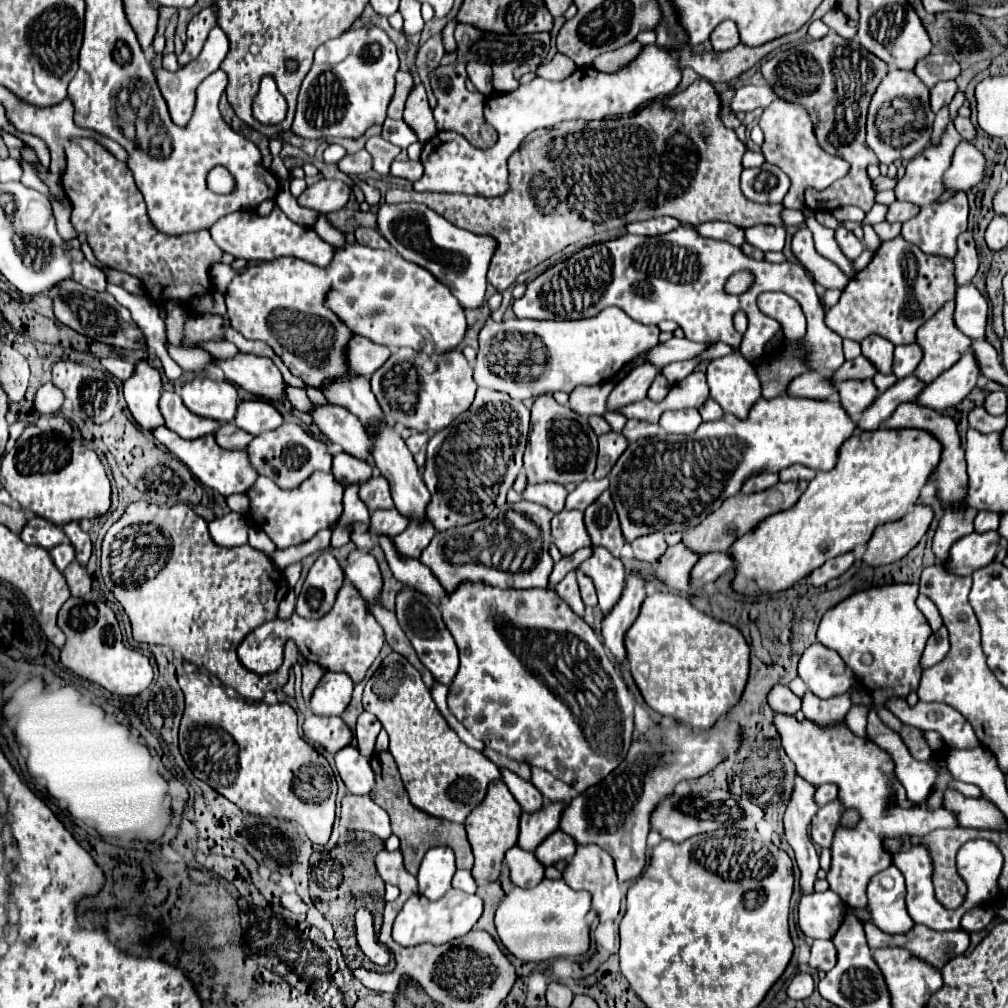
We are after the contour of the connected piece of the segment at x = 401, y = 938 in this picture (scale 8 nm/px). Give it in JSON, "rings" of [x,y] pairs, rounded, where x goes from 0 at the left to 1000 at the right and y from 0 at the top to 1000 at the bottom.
{"rings":[[[446,882],[438,892],[427,894],[421,888],[409,888],[399,904],[395,906],[389,922],[389,932],[401,939],[413,939],[419,936],[438,938],[450,930],[464,926],[474,910],[478,908],[478,892],[474,888],[464,888],[456,882]]]}

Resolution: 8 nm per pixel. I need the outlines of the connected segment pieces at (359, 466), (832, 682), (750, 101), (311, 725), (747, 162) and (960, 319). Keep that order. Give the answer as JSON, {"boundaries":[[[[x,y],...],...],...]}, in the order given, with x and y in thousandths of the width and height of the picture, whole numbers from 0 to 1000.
{"boundaries":[[[[339,447],[339,449],[331,451],[329,471],[337,481],[345,483],[345,481],[365,477],[369,473],[369,463],[363,457],[355,457],[353,453]]],[[[812,638],[804,640],[794,654],[792,670],[800,678],[800,682],[813,693],[825,693],[829,689],[839,688],[847,674],[847,668],[839,664],[839,658],[827,648]]],[[[738,84],[732,86],[728,96],[724,98],[722,106],[726,112],[736,112],[736,110],[748,110],[752,106],[762,106],[768,100],[768,92],[762,84]]],[[[308,709],[308,711],[304,711],[300,725],[302,725],[304,733],[317,737],[329,749],[335,747],[335,743],[343,741],[349,735],[349,725],[337,711]]],[[[741,149],[736,158],[738,167],[755,166],[758,162],[759,158],[756,151],[746,151]]],[[[966,283],[948,285],[948,309],[946,320],[962,336],[976,336],[980,313],[980,299]]]]}

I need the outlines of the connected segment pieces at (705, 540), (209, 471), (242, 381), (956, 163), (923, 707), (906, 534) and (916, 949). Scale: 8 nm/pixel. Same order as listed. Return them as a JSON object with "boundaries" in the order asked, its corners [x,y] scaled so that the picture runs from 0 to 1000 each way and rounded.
{"boundaries":[[[[794,477],[794,479],[770,479],[764,485],[758,485],[754,489],[748,491],[738,491],[738,489],[730,489],[728,493],[722,493],[714,505],[710,505],[708,509],[704,509],[694,521],[683,525],[677,533],[677,539],[690,551],[700,551],[700,549],[720,549],[724,545],[724,541],[736,533],[738,529],[742,529],[744,525],[748,525],[756,515],[772,509],[772,507],[780,507],[784,505],[792,493],[798,489],[802,477]]],[[[163,422],[151,426],[151,432],[161,441],[165,441],[169,449],[173,449],[179,455],[196,473],[196,477],[200,477],[204,483],[216,487],[222,493],[226,493],[230,489],[242,489],[254,477],[254,473],[256,473],[252,469],[252,465],[248,465],[248,459],[244,457],[244,449],[242,447],[218,445],[210,432],[202,432],[202,434],[196,434],[196,436],[181,436],[173,428],[165,426]]],[[[236,350],[232,356],[214,356],[214,362],[220,364],[226,378],[234,380],[246,390],[252,390],[258,396],[264,398],[286,396],[284,378],[280,370],[264,354]]],[[[954,140],[946,150],[942,168],[938,170],[938,188],[960,189],[962,186],[974,180],[974,172],[976,172],[976,154],[960,140]]],[[[895,693],[883,695],[879,701],[899,719],[917,725],[931,725],[942,743],[966,743],[970,739],[962,715],[942,699],[911,695],[907,701],[901,701],[899,693]]],[[[909,501],[903,509],[899,509],[899,513],[887,519],[871,521],[871,525],[867,525],[865,535],[861,537],[855,557],[863,563],[875,563],[895,555],[915,535],[923,517],[925,505]]],[[[867,916],[857,918],[857,922],[865,943],[875,939],[897,939],[907,949],[925,957],[927,961],[935,961],[944,949],[954,947],[962,936],[960,926],[956,922],[931,926],[909,918],[909,922],[905,922],[899,930],[883,930],[881,926],[875,926]]]]}

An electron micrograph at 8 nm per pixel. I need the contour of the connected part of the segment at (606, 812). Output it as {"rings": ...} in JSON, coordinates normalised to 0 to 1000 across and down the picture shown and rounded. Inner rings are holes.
{"rings":[[[712,717],[704,725],[687,725],[679,719],[665,723],[647,721],[641,725],[639,735],[631,735],[625,741],[621,755],[605,771],[567,793],[565,801],[558,807],[556,822],[569,830],[571,836],[591,836],[603,844],[609,850],[615,876],[631,872],[641,856],[641,828],[649,801],[669,785],[671,777],[706,765],[732,739],[734,729],[730,719]]]}

